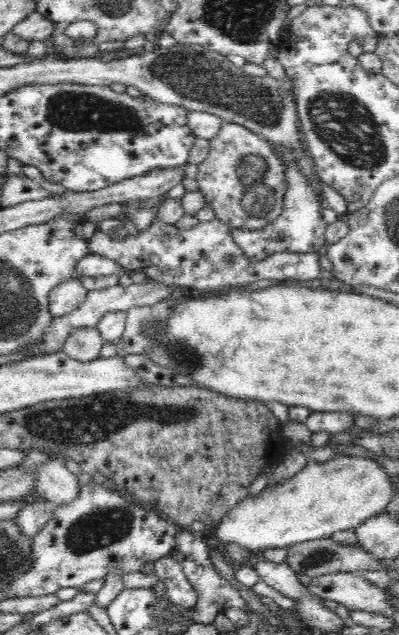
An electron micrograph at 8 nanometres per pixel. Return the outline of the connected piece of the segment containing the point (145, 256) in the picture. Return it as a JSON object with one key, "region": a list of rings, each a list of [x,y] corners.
{"region":[[[212,219],[204,221],[186,230],[180,230],[175,224],[154,222],[146,230],[129,231],[124,240],[114,240],[110,233],[100,228],[95,230],[89,240],[91,254],[116,260],[126,270],[138,271],[150,275],[152,280],[167,285],[184,285],[198,290],[199,293],[217,293],[224,286],[252,284],[258,280],[314,280],[321,279],[320,253],[280,252],[270,255],[268,260],[253,262],[244,255],[231,235],[232,230],[224,221]]]}

